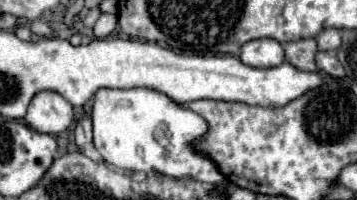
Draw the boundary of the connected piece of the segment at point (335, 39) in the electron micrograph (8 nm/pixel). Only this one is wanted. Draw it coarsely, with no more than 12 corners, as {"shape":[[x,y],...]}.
{"shape":[[325,28],[315,40],[319,50],[337,50],[341,36]]}

